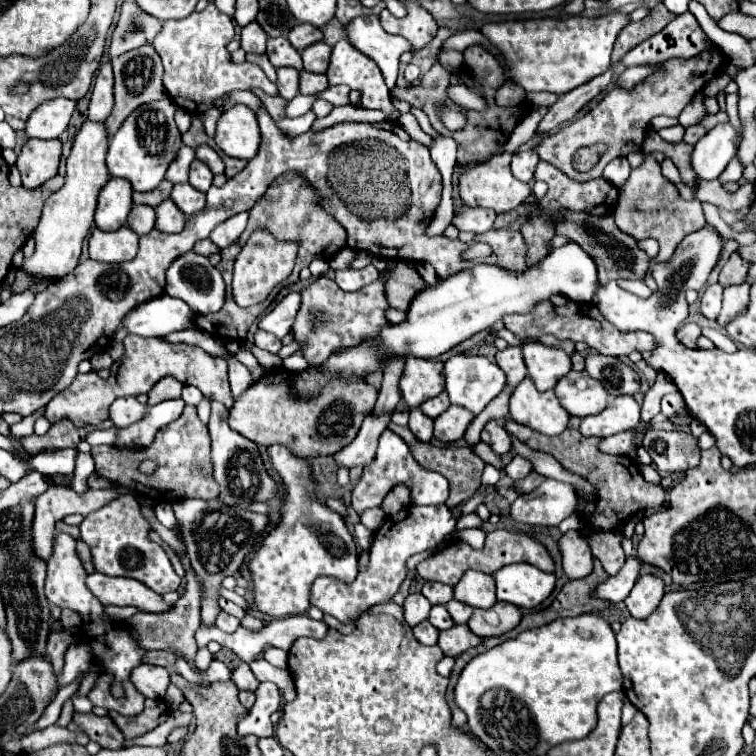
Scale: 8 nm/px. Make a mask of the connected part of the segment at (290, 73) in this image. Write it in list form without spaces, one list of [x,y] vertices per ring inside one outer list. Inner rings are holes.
[[[291,67],[277,69],[277,89],[283,99],[291,101],[299,93],[299,71]]]

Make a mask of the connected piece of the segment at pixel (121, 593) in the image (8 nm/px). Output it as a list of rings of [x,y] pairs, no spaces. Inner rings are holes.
[[[91,573],[87,575],[87,587],[103,605],[131,605],[145,613],[165,613],[165,609],[173,607],[147,585],[129,577],[107,577],[103,573]]]

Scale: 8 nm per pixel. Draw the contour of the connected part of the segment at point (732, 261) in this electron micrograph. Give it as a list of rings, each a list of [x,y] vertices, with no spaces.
[[[733,253],[725,263],[725,267],[721,269],[721,285],[729,287],[729,285],[743,283],[747,277],[747,269],[749,269],[749,263],[743,261],[737,253]]]

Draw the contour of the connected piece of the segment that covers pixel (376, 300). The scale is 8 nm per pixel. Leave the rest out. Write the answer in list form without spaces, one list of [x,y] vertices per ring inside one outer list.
[[[387,261],[387,269],[379,275],[379,279],[365,289],[345,293],[337,287],[337,283],[329,277],[317,277],[303,293],[303,303],[297,313],[295,325],[293,325],[293,337],[301,343],[301,351],[309,365],[321,365],[333,349],[337,347],[353,347],[361,343],[363,339],[369,339],[377,335],[385,325],[389,325],[385,311],[389,309],[389,303],[385,301],[385,275],[393,269],[395,261]]]

